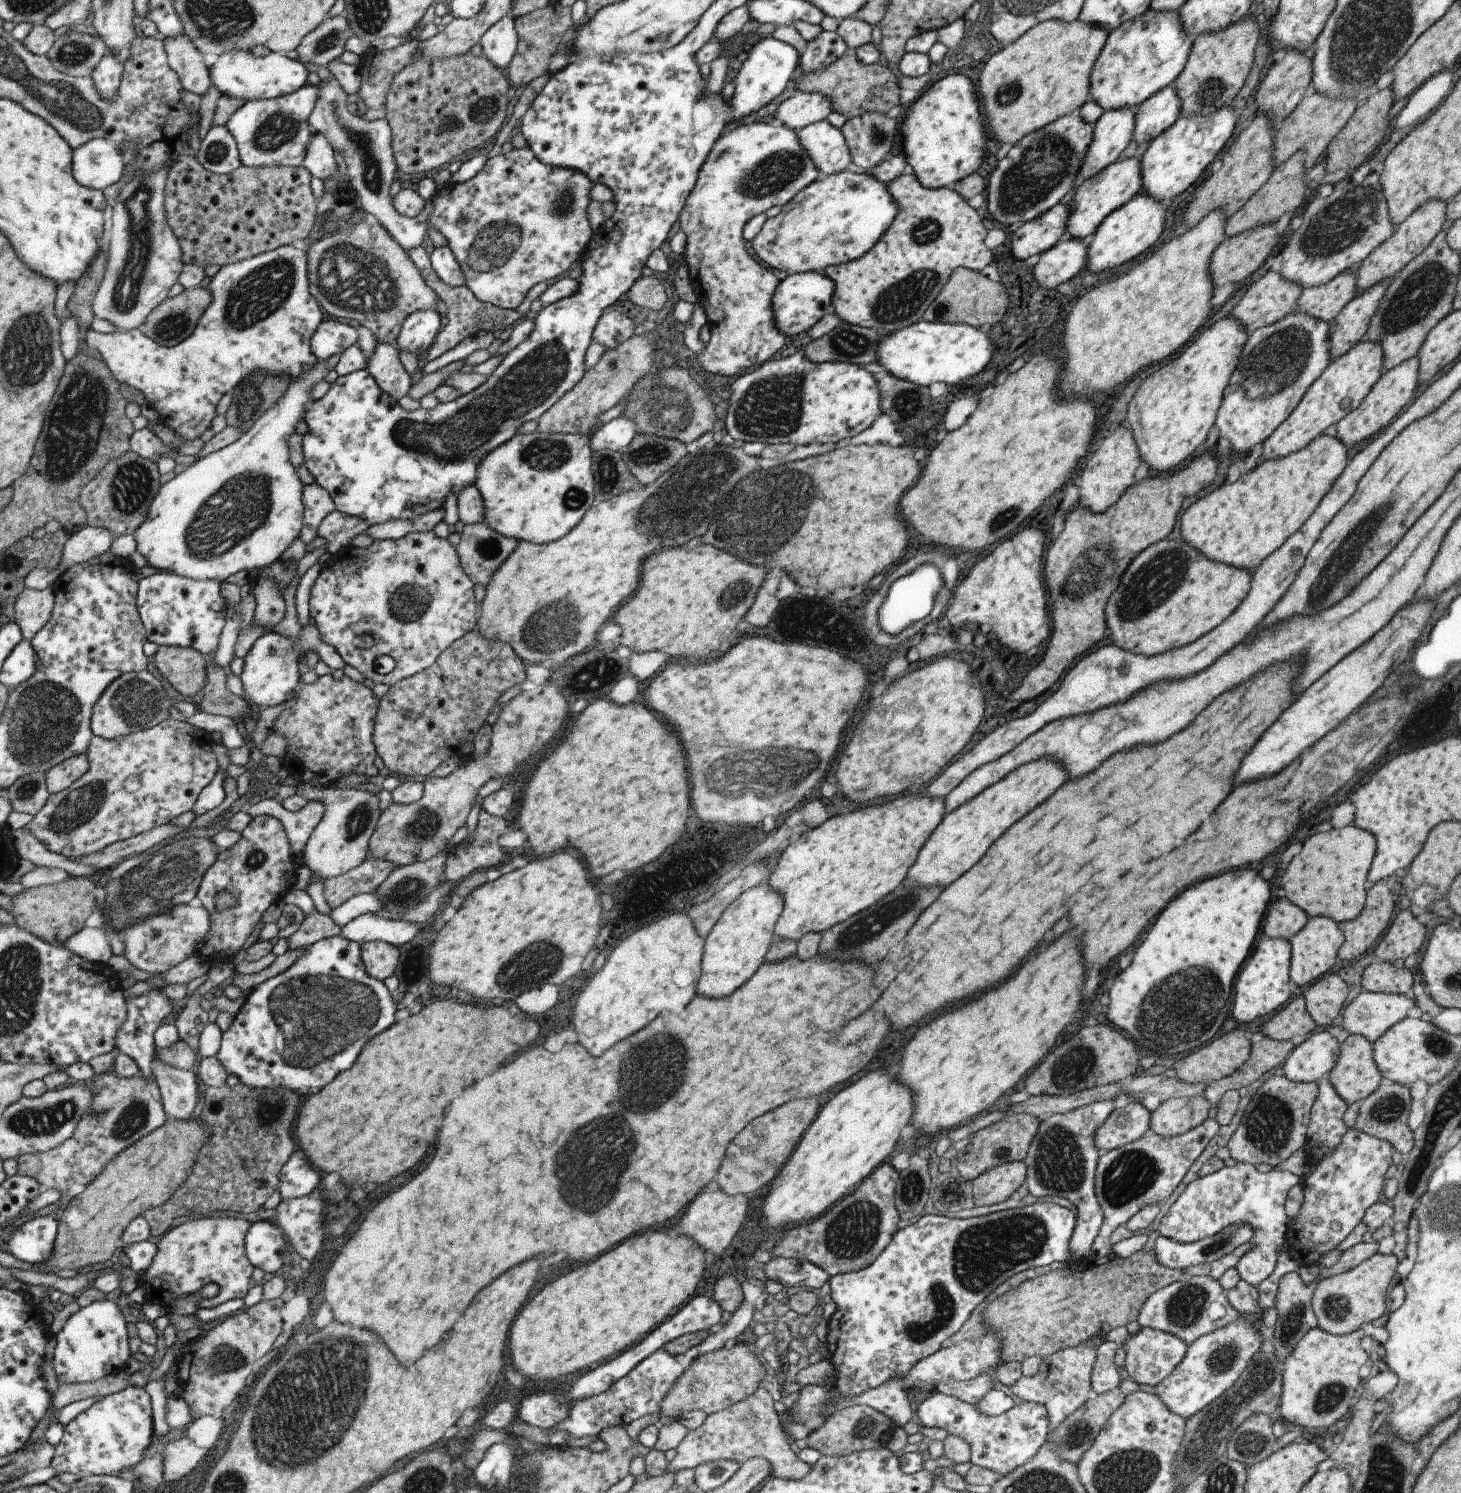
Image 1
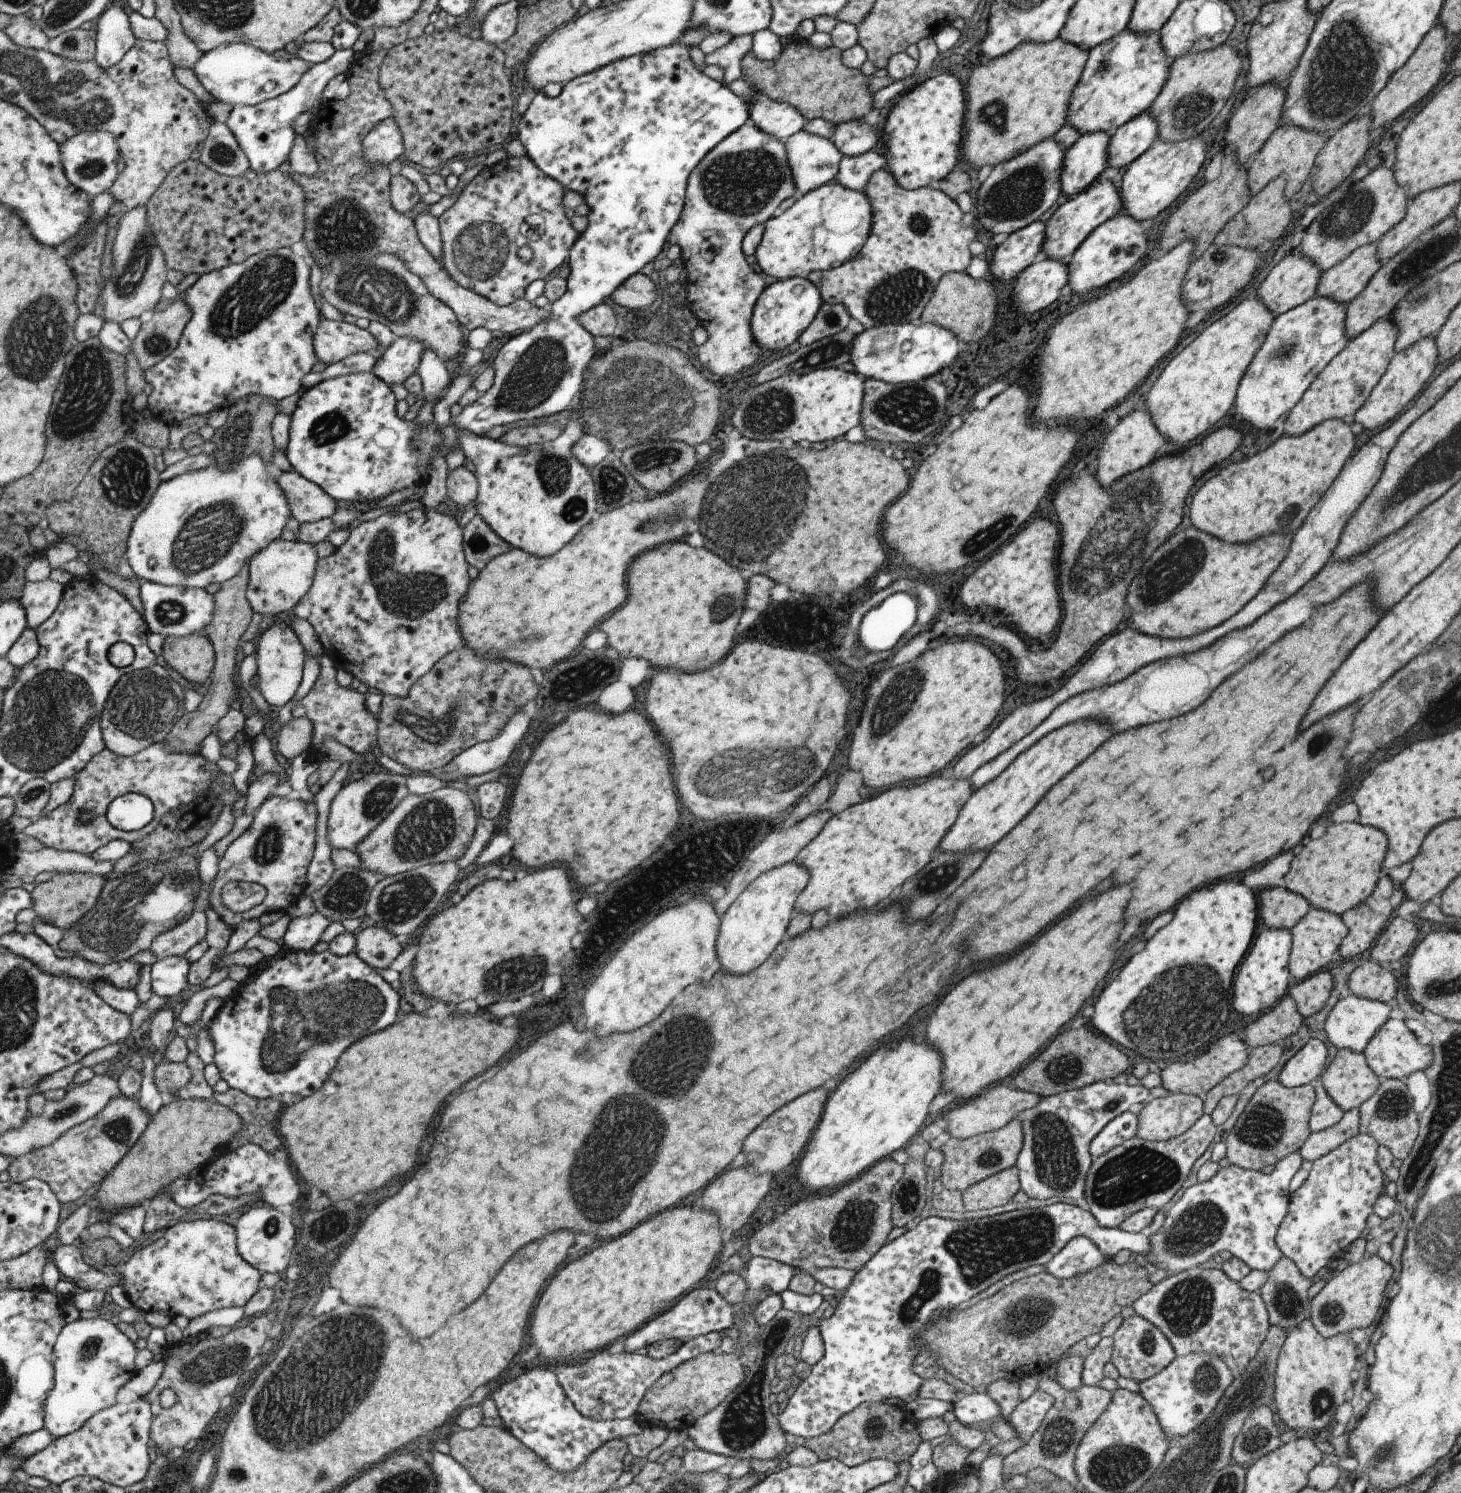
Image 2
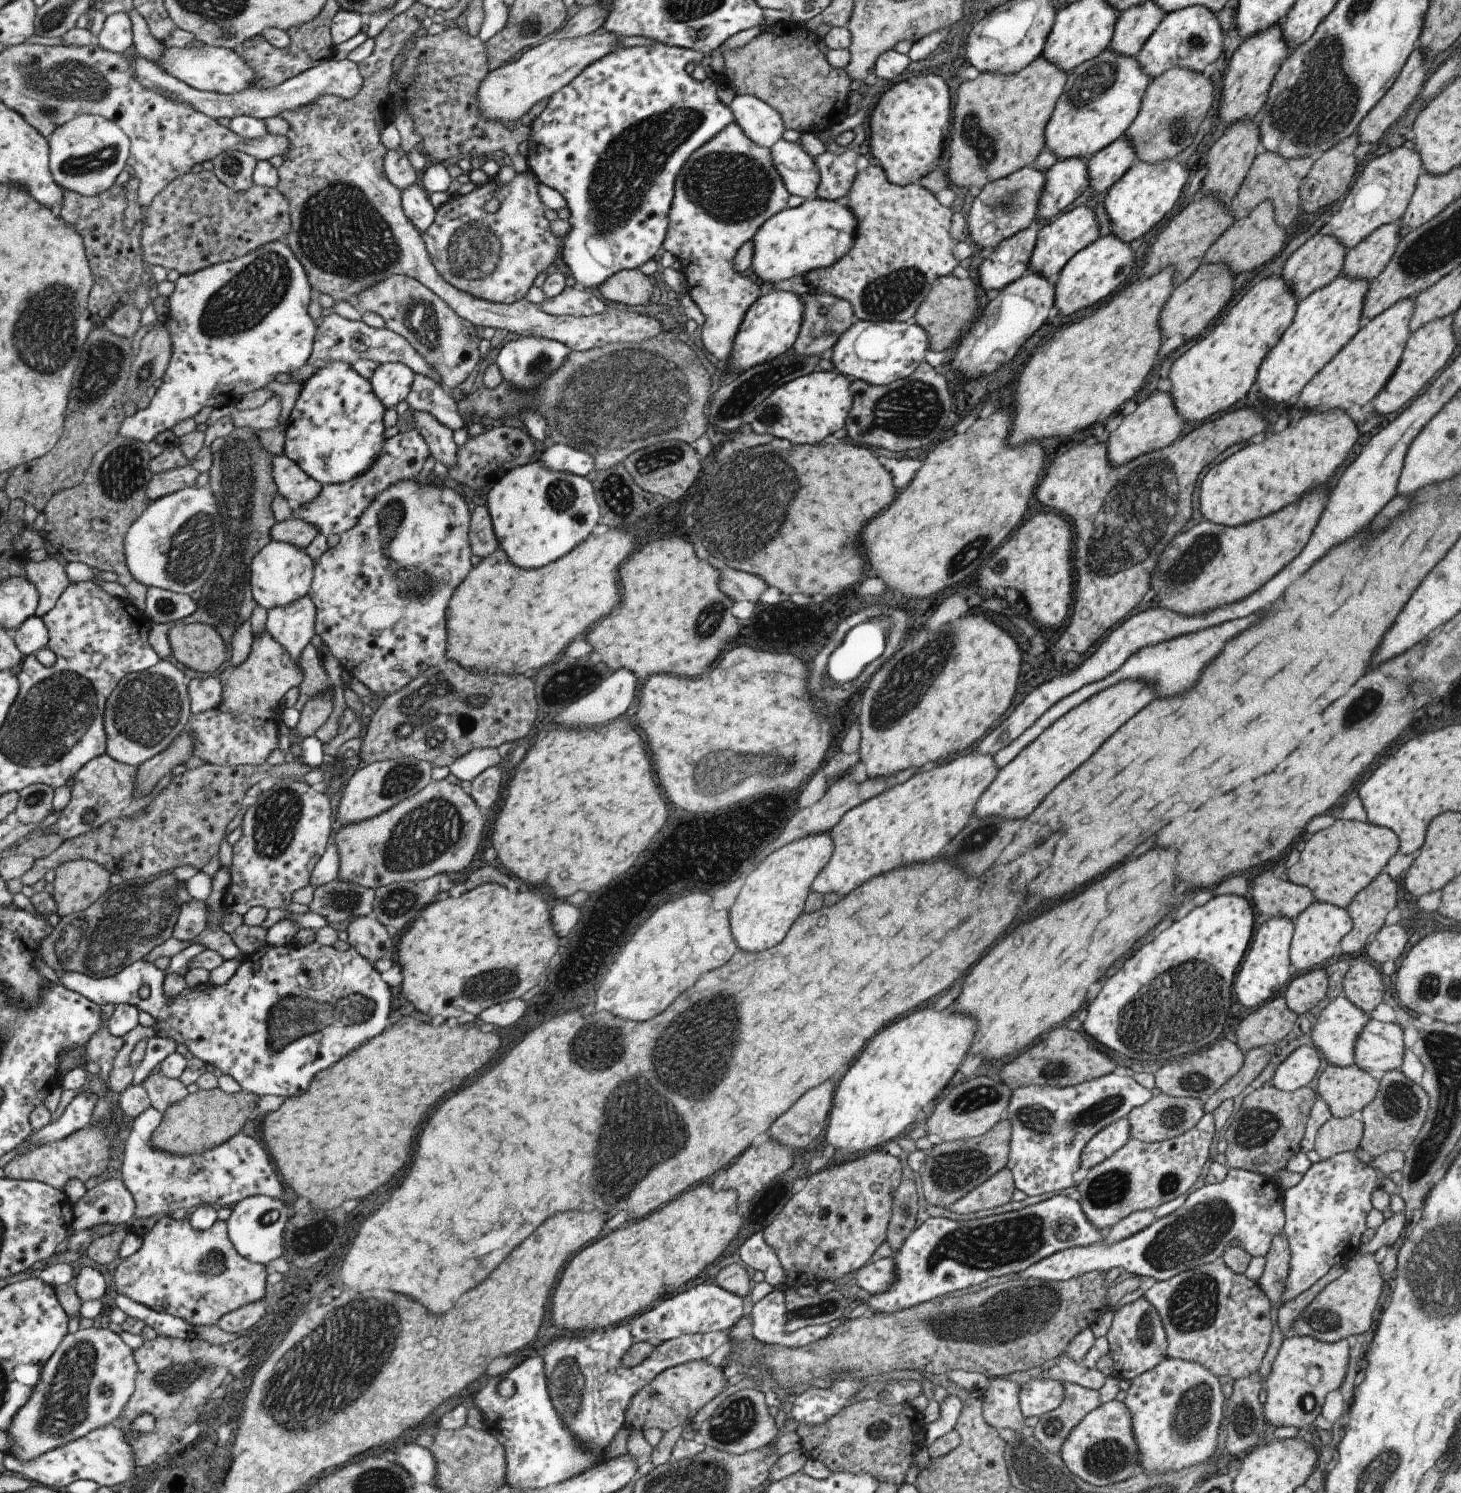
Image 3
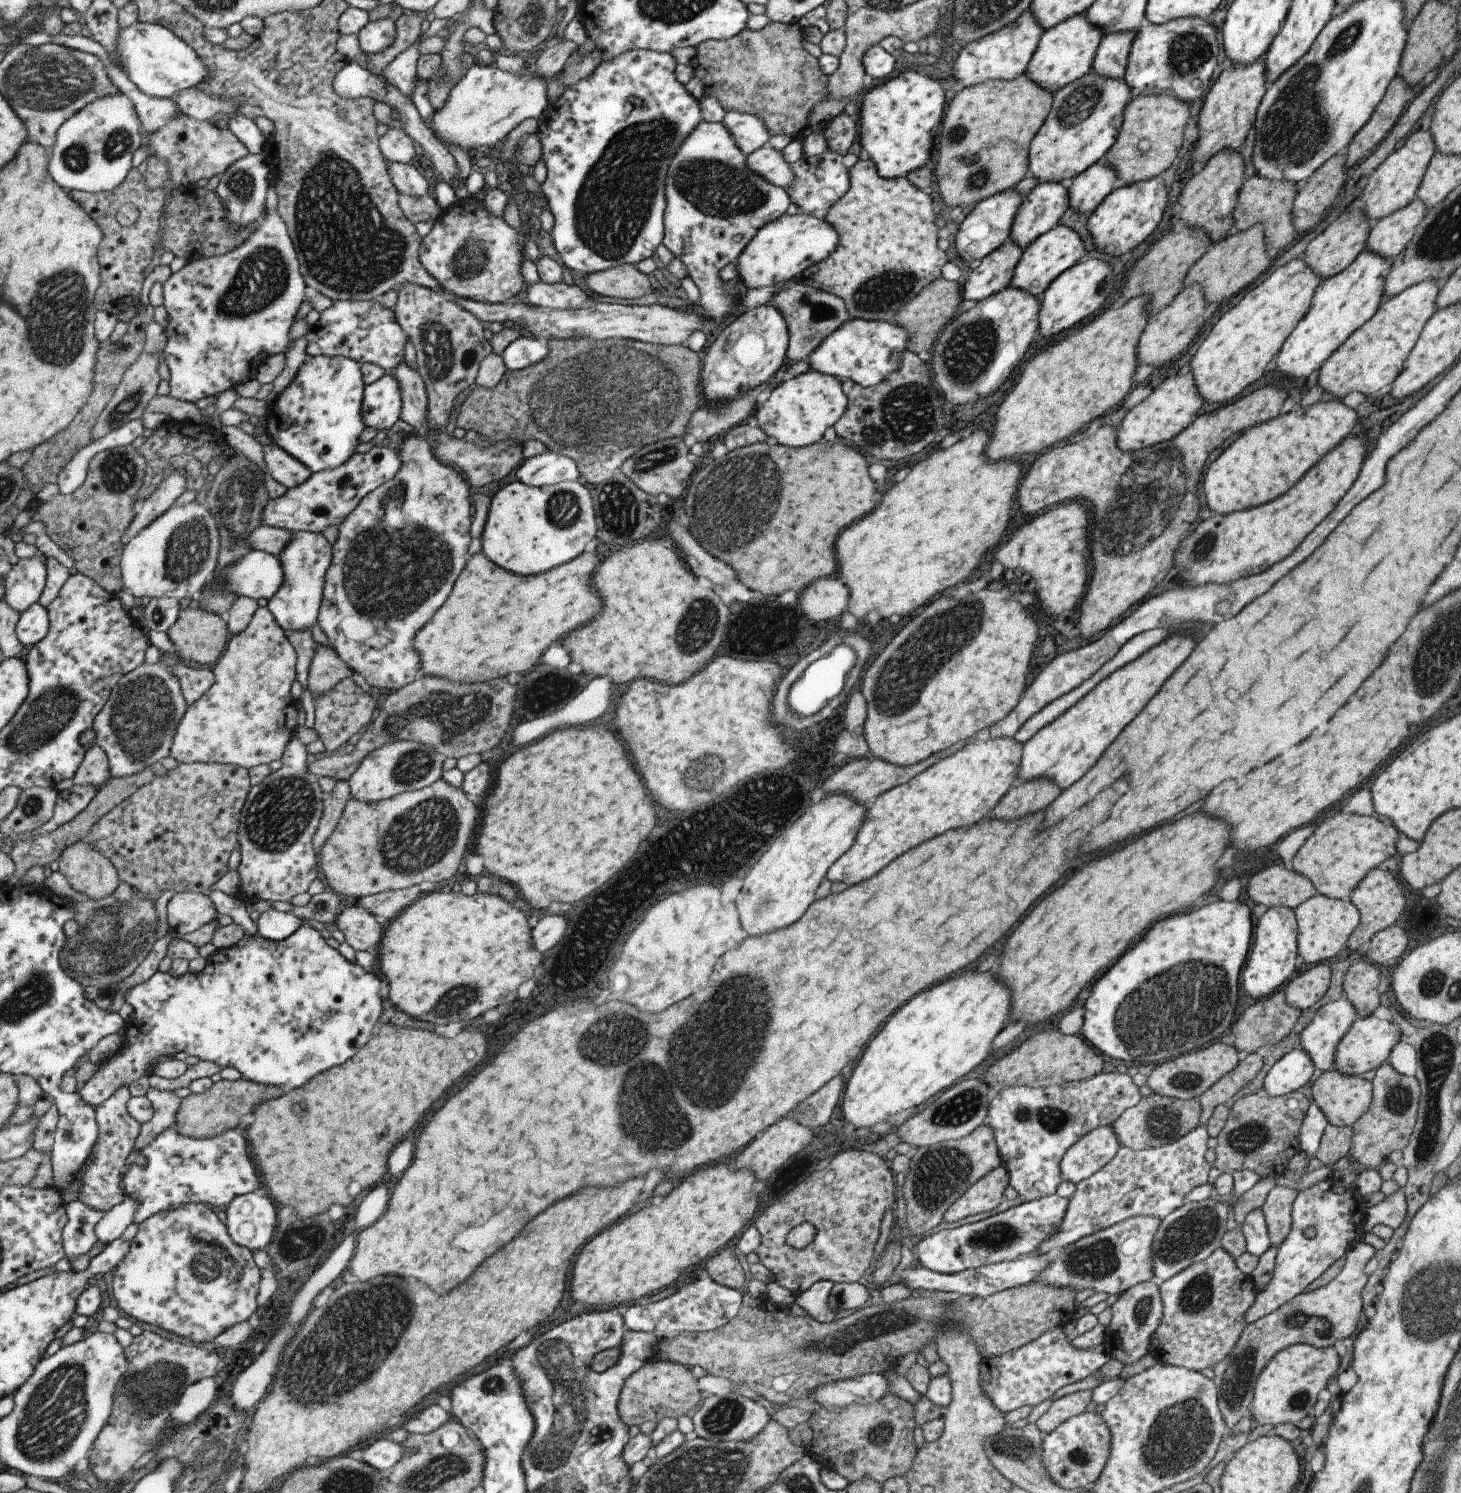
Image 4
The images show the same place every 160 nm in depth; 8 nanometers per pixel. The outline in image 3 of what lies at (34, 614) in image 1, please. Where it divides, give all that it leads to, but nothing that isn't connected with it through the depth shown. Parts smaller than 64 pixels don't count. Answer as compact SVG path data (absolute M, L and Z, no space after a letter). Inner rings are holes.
M28 555L24 564L26 576L34 582L40 592L40 603L37 615L44 617L57 606L64 592L71 586L71 579L65 572L65 565L53 556L48 556L41 562L34 561Z

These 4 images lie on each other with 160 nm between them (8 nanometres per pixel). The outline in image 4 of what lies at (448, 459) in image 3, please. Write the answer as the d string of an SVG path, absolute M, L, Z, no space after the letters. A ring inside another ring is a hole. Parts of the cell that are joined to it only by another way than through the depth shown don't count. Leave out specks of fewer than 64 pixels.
M405 361L399 362L390 372L391 376L399 382L399 390L401 390L399 418L413 429L424 431L427 398L424 383L418 372L409 368Z

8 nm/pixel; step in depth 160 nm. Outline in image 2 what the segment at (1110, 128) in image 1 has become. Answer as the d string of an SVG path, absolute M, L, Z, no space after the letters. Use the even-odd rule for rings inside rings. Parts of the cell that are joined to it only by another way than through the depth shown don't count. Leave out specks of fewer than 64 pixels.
M1097 131L1081 135L1067 148L1060 172L1060 194L1071 198L1084 191L1107 166L1110 134Z

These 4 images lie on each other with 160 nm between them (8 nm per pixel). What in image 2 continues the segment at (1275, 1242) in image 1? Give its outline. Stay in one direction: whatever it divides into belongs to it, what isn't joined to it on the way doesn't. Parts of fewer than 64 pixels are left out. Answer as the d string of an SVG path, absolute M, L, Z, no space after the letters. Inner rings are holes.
M1295 1151L1284 1156L1274 1164L1274 1169L1270 1174L1253 1169L1245 1170L1230 1164L1226 1168L1220 1168L1206 1182L1193 1184L1167 1210L1164 1223L1157 1231L1146 1233L1149 1252L1143 1253L1142 1257L1150 1265L1173 1274L1184 1271L1193 1264L1203 1264L1205 1260L1211 1260L1215 1254L1225 1250L1233 1257L1242 1260L1250 1269L1269 1272L1281 1256L1274 1238L1285 1213L1287 1213L1290 1197L1289 1181L1302 1163L1300 1154L1301 1151Z

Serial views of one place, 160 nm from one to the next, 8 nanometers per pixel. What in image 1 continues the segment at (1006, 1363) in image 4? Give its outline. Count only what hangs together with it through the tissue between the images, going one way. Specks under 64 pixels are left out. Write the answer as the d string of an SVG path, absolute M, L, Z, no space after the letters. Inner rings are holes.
M932 1391L915 1408L920 1424L929 1428L942 1428L949 1435L963 1439L970 1446L970 1462L995 1471L998 1475L1013 1471L1035 1456L1048 1434L1048 1414L1045 1408L1033 1401L1016 1403L997 1416L981 1414L973 1405Z

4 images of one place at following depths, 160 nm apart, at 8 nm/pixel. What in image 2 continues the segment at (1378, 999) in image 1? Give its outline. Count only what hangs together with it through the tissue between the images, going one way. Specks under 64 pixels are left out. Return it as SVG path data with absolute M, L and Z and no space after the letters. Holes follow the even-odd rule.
M1353 994L1337 1000L1331 1010L1326 1014L1322 1024L1327 1042L1337 1051L1347 1049L1354 1053L1362 1053L1367 1041L1375 1034L1377 1028L1387 1019L1391 1008L1385 1003L1364 999Z

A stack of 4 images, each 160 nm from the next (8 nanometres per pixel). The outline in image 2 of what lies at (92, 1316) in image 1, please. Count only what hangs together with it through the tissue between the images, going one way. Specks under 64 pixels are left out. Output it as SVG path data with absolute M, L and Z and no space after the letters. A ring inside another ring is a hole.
M109 1318L67 1323L56 1342L56 1383L45 1407L44 1428L55 1439L77 1432L98 1412L117 1405L119 1390L137 1373L138 1349Z

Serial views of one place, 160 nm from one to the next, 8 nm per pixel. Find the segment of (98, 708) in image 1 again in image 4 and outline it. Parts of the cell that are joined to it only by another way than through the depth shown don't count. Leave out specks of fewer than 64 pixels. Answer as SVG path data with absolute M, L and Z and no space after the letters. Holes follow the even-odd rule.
M161 661L145 664L119 680L91 726L96 733L94 744L101 746L108 754L112 778L133 776L170 756L179 724L189 710L183 694L179 678L173 674L171 666ZM167 684L171 688L171 699Z

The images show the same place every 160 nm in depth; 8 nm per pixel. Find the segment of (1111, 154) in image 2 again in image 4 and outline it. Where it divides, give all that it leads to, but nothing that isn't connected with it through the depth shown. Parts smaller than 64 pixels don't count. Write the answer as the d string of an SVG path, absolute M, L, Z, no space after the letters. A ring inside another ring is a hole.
M1101 158L1068 181L1069 213L1072 210L1085 214L1095 211L1101 200L1120 185L1113 168L1105 162L1105 158Z

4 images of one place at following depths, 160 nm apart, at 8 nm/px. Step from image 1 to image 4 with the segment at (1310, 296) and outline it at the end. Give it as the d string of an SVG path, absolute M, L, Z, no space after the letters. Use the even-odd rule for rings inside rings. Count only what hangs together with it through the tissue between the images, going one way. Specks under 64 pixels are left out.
M1414 199L1405 208L1372 223L1363 250L1375 252L1385 260L1397 256L1401 248L1411 240L1417 224L1426 212L1425 206Z

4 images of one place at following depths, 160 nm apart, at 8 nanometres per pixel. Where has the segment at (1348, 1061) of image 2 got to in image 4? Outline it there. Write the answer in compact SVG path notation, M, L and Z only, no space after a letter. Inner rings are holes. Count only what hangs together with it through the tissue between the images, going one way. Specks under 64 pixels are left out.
M1323 1072L1311 1084L1311 1098L1328 1124L1352 1126L1371 1105L1372 1082L1341 1072Z

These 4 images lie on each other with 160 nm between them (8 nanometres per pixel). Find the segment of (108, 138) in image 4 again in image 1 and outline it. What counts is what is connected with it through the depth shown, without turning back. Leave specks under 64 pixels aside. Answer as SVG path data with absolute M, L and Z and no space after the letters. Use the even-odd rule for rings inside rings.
M95 137L75 150L73 172L86 187L105 190L119 183L128 163L126 151L104 137Z

